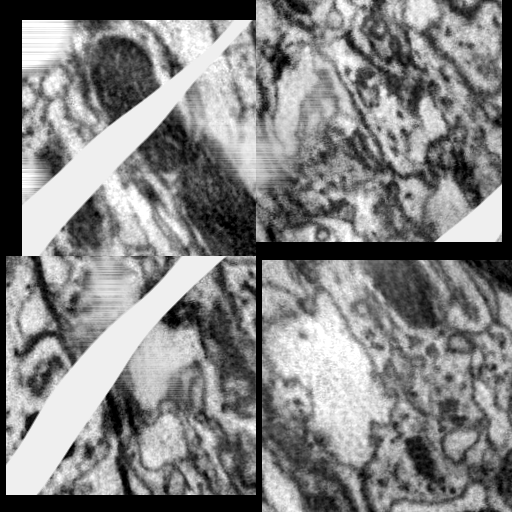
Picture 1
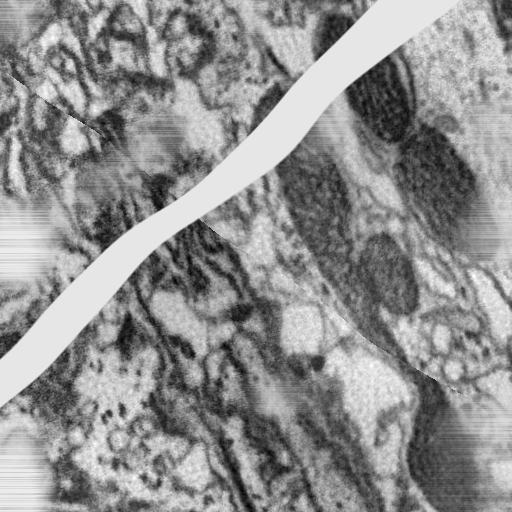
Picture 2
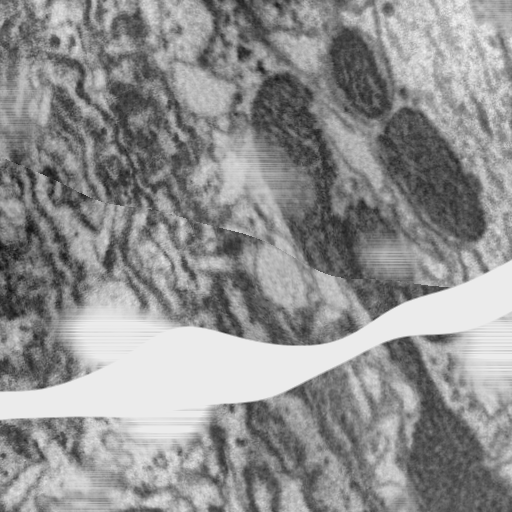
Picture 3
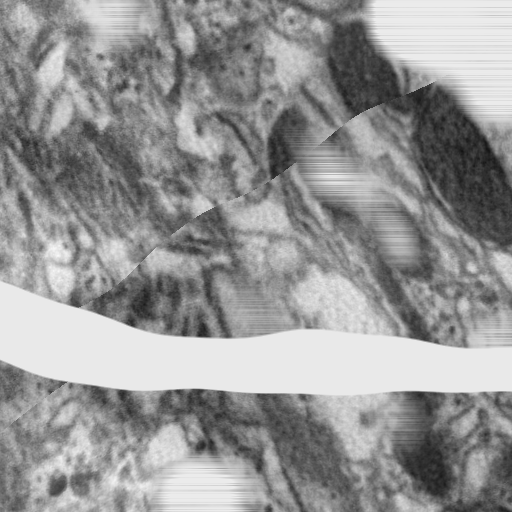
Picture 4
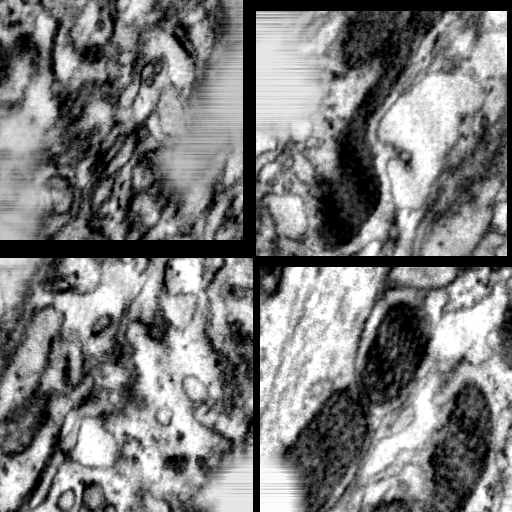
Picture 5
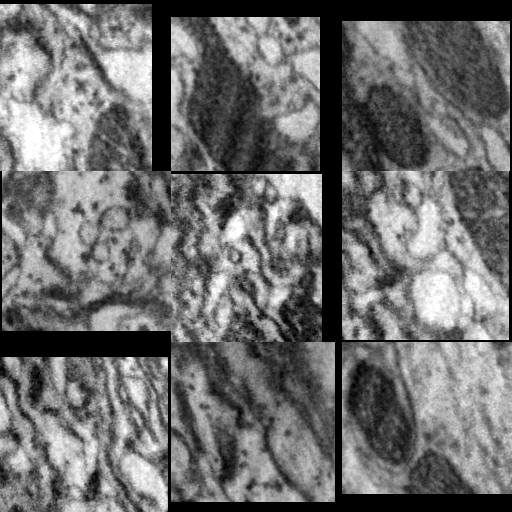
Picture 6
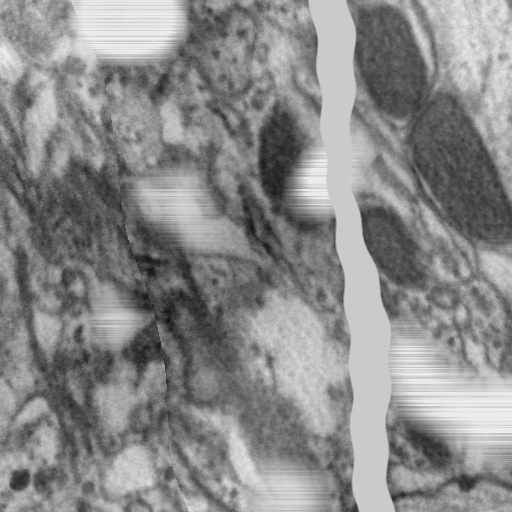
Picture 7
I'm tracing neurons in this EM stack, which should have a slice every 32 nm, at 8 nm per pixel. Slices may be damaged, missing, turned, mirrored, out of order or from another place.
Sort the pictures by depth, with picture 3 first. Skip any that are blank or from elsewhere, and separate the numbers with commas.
3, 6, 2, 5, 4, 7, 1

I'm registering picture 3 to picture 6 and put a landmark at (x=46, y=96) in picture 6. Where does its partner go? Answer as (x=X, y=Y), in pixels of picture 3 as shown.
(x=207, y=57)

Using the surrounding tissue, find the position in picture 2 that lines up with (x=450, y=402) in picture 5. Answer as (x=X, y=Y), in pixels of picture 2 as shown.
(x=323, y=142)

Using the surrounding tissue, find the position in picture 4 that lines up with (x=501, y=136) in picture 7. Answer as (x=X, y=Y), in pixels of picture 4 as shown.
(x=505, y=135)

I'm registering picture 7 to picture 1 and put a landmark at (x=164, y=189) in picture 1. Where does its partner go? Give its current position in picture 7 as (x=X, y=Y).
(x=391, y=134)

